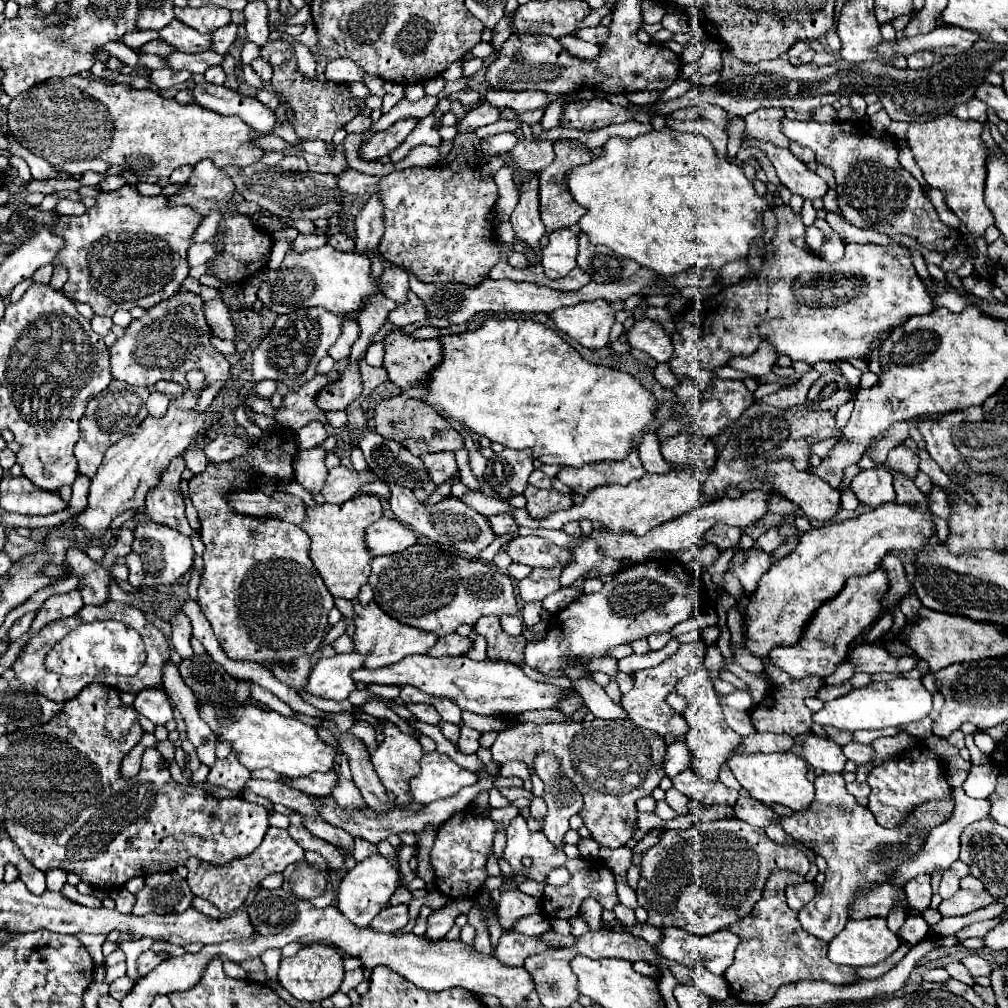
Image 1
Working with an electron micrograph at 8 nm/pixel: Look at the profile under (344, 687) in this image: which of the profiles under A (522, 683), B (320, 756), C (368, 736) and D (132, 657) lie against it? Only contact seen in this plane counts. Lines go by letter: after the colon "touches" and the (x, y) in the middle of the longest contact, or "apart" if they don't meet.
A: touches (354, 671)
B: apart
C: apart
D: apart

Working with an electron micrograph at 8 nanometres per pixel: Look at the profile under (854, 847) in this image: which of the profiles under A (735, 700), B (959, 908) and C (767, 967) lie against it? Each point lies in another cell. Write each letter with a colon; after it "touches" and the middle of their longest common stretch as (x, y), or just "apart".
A: apart
B: apart
C: touches (808, 931)

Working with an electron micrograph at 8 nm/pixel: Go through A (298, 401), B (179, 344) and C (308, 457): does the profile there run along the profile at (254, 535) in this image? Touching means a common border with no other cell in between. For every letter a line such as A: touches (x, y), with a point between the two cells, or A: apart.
A: touches (286, 427)
B: apart
C: touches (294, 463)

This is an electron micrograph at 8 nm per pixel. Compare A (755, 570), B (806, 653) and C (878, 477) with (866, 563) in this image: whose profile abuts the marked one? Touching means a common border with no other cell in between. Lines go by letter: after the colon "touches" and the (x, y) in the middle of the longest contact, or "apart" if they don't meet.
A: touches (759, 579)
B: touches (819, 607)
C: touches (883, 504)

